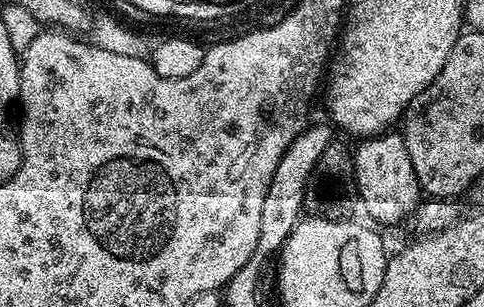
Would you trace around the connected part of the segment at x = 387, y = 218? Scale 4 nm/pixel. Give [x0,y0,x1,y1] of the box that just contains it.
[354,130,421,224]

